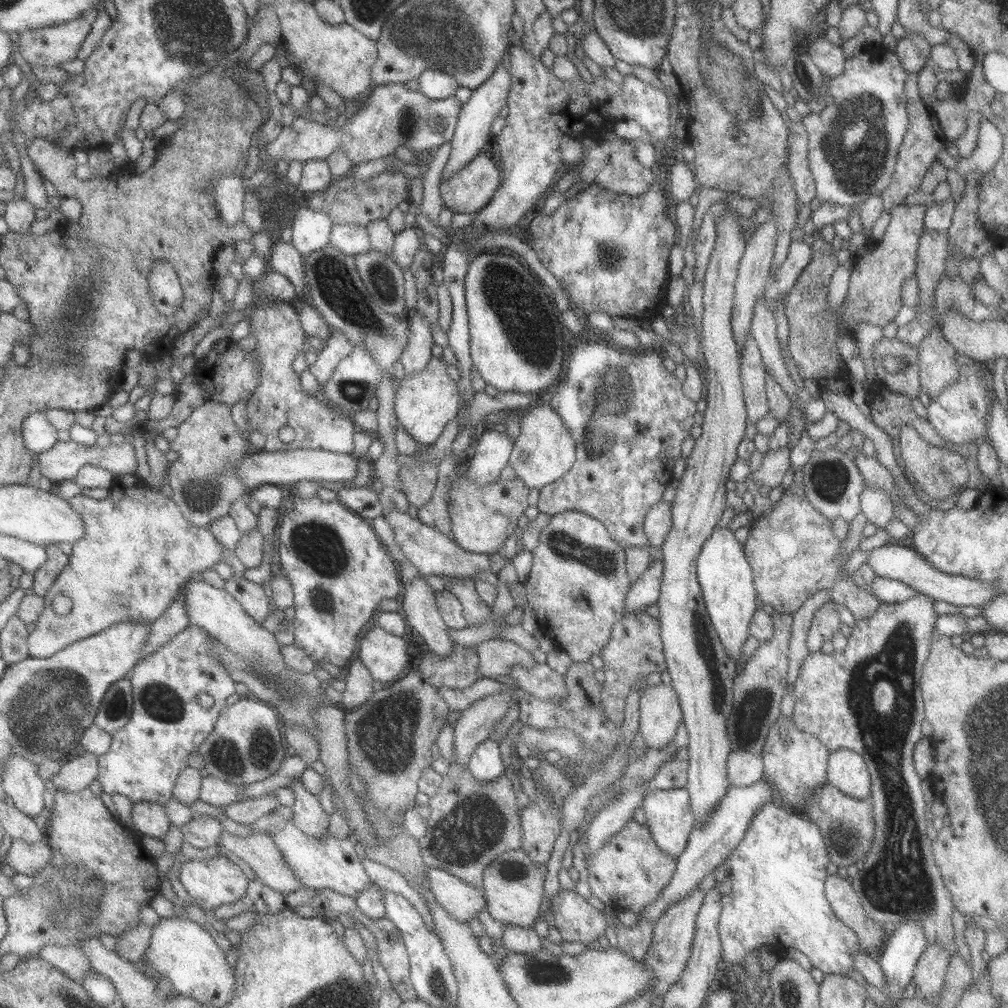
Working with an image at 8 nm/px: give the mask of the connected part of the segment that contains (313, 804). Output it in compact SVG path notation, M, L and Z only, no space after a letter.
M302 778L292 784L294 793L293 822L310 837L324 837L330 825L330 816L323 810L319 796L307 792Z

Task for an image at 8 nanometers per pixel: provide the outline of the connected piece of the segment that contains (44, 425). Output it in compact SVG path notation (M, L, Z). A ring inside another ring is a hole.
M46 411L34 412L26 418L22 428L23 440L32 453L40 454L53 448L58 440L58 430L48 419Z

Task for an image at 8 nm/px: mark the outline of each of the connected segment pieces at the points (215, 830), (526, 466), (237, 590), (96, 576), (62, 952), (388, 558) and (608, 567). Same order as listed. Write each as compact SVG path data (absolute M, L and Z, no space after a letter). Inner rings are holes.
M213 816L193 817L182 830L184 842L188 842L201 853L208 847L214 846L221 840L224 828L221 820Z
M540 403L522 412L521 432L514 439L510 467L529 488L542 489L567 475L577 463L577 444L562 416L550 405Z
M234 575L225 580L225 589L231 593L231 596L238 600L243 608L259 624L263 624L271 613L271 603L269 596L263 590L263 586L245 579L243 576Z
M135 474L117 477L110 489L111 494L105 500L97 500L81 493L68 499L71 506L82 514L86 535L72 544L70 563L44 596L45 610L34 624L29 637L30 656L33 658L54 657L69 644L95 636L126 620L152 624L177 599L185 583L203 570L214 569L219 562L225 563L223 550L226 548L218 537L210 528L199 528L198 525L191 524L172 496L164 496L159 488L158 491L157 488L152 490L149 484ZM57 594L67 596L73 602L71 611L66 615L57 615L51 607Z
M49 944L37 956L81 984L85 975L91 971L87 954L75 945L55 946L55 944Z
M294 495L294 508L286 511L282 517L282 522L279 527L279 546L278 555L282 566L282 570L287 573L290 578L292 587L294 588L294 606L292 609L292 615L294 619L294 644L303 648L313 661L317 664L333 664L339 667L345 667L346 664L356 658L358 650L360 648L360 639L367 629L374 623L374 619L377 615L377 606L381 600L385 598L397 598L398 592L401 592L401 577L399 578L398 564L394 561L394 557L389 552L384 542L379 538L378 533L375 532L374 525L371 522L366 521L358 513L347 508L347 505L343 504L338 499L335 501L325 501L321 496L315 495L313 498L300 498L298 495Z
M565 511L552 516L551 522L543 530L541 530L541 536L539 536L539 544L537 548L531 551L531 566L527 574L527 581L524 583L526 589L526 595L529 598L531 604L534 604L535 608L544 610L544 616L547 620L547 626L550 634L555 636L555 640L561 644L562 648L570 659L575 663L589 662L593 656L597 655L601 657L601 653L605 651L607 644L611 640L612 626L621 620L621 617L625 614L625 598L626 592L629 590L630 579L627 573L625 563L625 549L622 545L619 545L611 536L606 524L597 520L595 517L589 516L587 513L579 511Z

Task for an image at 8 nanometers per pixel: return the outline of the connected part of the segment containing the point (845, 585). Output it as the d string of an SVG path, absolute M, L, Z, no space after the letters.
M792 482L783 491L781 499L773 504L771 513L765 517L753 519L748 530L747 539L743 542L743 552L745 553L748 565L752 572L752 583L756 598L762 604L769 604L778 613L791 615L795 612L808 596L816 590L826 590L829 601L834 604L845 606L852 614L853 618L867 618L880 605L876 596L873 596L863 587L857 587L851 579L851 575L840 575L843 563L847 556L841 556L838 551L843 551L841 541L833 536L830 522L819 514L808 502L804 493L804 486L800 483Z

